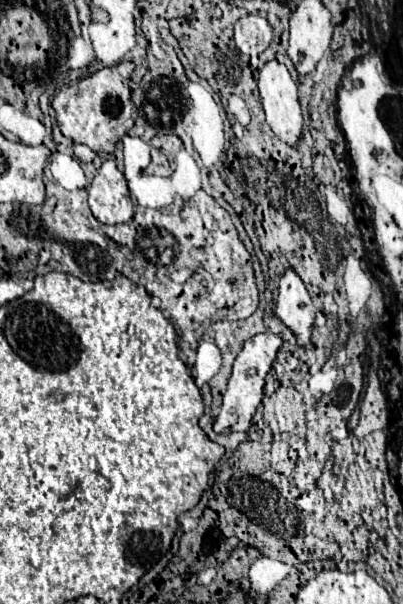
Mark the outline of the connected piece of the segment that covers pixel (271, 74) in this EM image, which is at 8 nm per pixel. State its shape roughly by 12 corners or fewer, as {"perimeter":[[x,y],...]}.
{"perimeter":[[275,59],[259,73],[269,127],[295,147],[303,115],[297,85]]}

